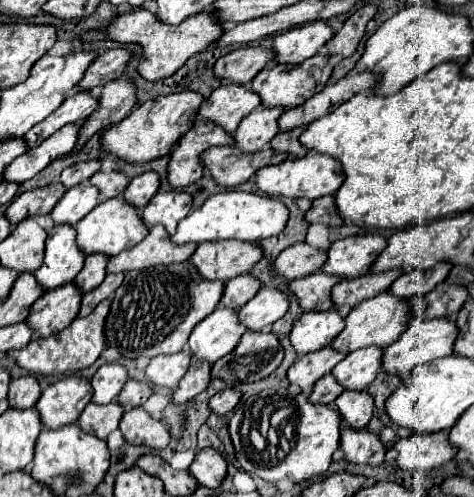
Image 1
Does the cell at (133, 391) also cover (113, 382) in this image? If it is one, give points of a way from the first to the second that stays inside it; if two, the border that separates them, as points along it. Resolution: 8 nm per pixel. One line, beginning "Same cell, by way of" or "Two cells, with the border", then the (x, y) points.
Two cells, with the border (116, 401), (117, 397), (119, 396), (119, 393), (121, 393), (121, 391), (123, 390), (125, 383), (130, 378)

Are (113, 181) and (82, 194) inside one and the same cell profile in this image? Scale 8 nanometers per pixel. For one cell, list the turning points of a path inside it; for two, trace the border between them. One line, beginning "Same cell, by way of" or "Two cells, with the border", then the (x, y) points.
Two cells, with the border (89, 180), (89, 183), (93, 185), (94, 188), (98, 189), (100, 200)

